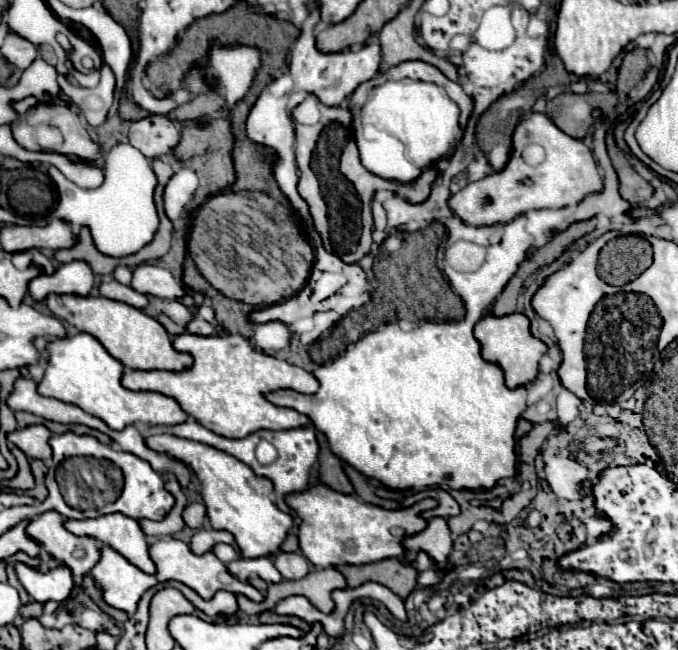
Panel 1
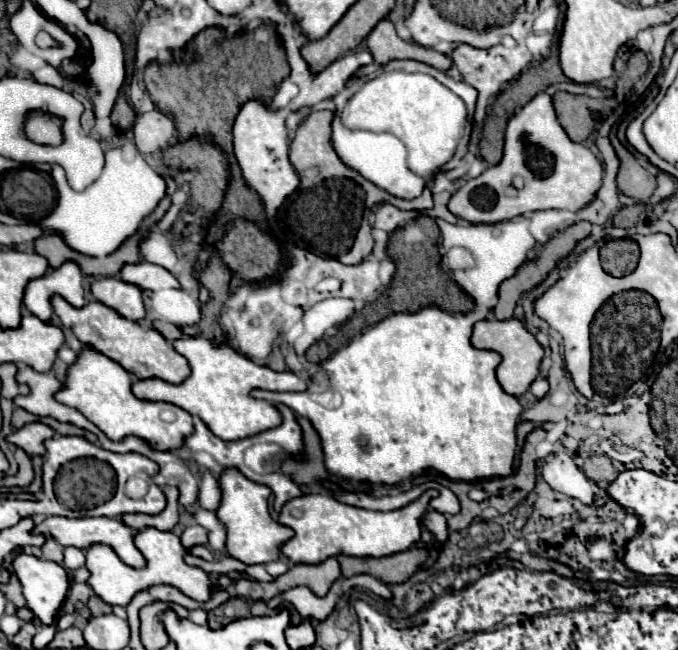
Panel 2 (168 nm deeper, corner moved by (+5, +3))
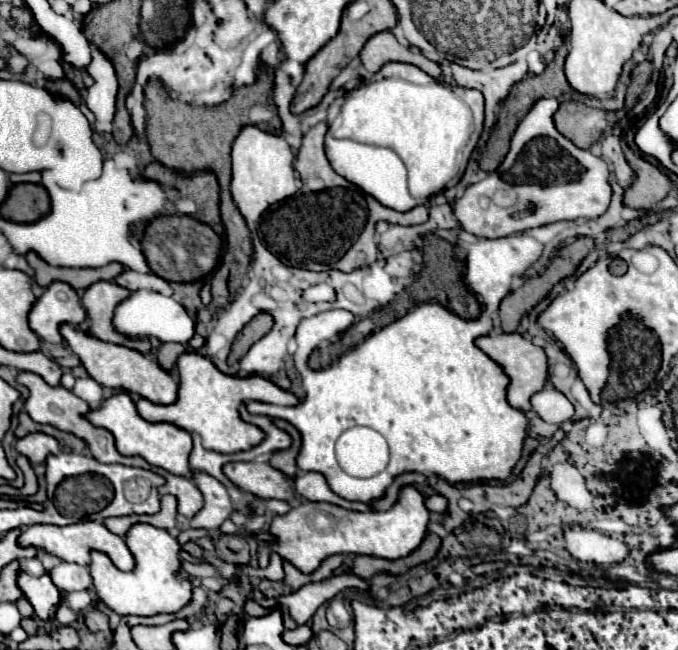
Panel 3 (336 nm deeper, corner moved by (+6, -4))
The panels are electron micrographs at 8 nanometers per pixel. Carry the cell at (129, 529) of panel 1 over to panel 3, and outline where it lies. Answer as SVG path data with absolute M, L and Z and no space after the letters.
M82 521L82 523L74 523L74 525L66 525L66 527L56 527L56 525L32 525L26 527L22 531L22 535L18 537L18 545L20 547L36 547L42 549L46 553L52 553L64 561L72 561L78 565L88 567L88 555L92 549L106 553L114 565L120 567L120 571L132 571L134 569L134 557L128 551L126 543L122 537L110 533L102 523L98 521Z

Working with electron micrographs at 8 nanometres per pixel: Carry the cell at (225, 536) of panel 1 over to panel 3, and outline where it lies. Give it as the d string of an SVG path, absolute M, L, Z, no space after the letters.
M186 529L186 531L182 531L182 533L178 535L178 543L184 545L184 543L196 541L196 539L200 539L200 537L208 537L208 531L206 531L206 529Z

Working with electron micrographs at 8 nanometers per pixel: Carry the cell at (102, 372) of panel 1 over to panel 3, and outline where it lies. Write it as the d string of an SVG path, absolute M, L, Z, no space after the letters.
M116 393L108 399L102 401L98 409L92 409L86 419L94 423L96 427L108 429L116 437L116 447L122 455L138 455L146 459L154 467L162 467L174 475L182 475L186 479L192 479L192 471L188 465L188 455L192 451L192 435L184 429L178 429L170 423L148 423L144 421L136 407L134 401L128 393Z

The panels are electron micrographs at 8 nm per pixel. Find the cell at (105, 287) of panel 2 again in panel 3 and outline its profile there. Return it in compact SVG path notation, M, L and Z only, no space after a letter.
M114 281L92 283L82 295L82 305L84 305L84 309L88 313L88 319L90 319L88 333L94 335L96 339L106 341L106 343L124 345L124 347L130 347L130 349L134 349L142 355L148 355L152 351L150 341L128 339L128 337L116 333L114 327L112 327L112 315L114 315L116 305L120 301L124 301L128 295L130 295L130 291L126 291L124 287L120 287Z

